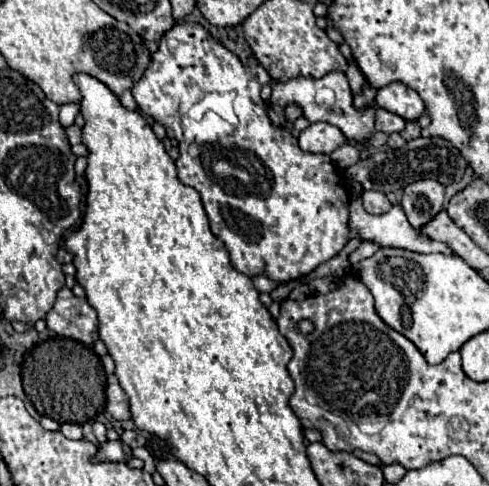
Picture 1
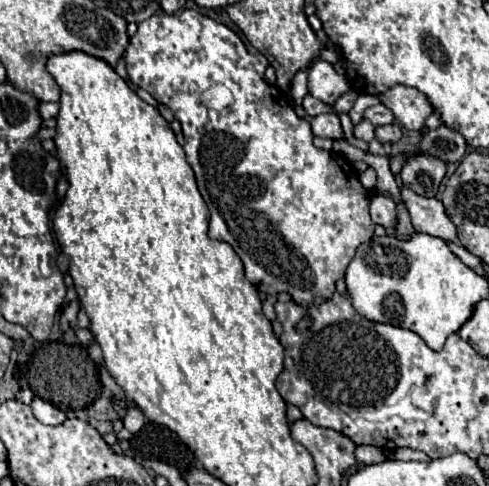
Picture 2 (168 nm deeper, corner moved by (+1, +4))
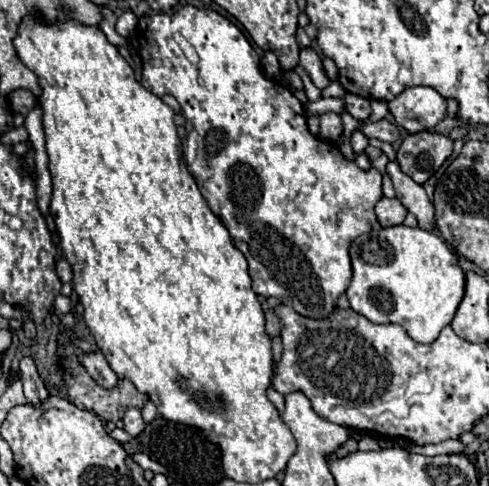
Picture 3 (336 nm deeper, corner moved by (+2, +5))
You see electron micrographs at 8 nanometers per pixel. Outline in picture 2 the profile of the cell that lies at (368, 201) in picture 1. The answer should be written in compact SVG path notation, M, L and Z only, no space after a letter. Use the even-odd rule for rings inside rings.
M384 194L374 196L372 202L370 202L370 218L376 224L390 230L392 224L396 222L396 202L390 196L384 196Z

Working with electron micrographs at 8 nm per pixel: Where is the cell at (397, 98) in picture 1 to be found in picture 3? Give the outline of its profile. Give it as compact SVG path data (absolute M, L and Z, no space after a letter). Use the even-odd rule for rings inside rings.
M409 87L389 101L389 111L397 125L405 127L409 133L419 133L433 129L445 119L447 101L431 87Z

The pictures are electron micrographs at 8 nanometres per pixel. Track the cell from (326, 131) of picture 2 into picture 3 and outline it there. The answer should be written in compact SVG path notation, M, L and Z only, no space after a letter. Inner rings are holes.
M323 113L321 115L321 129L319 129L319 137L325 141L337 141L341 137L343 125L341 125L341 117L337 113Z

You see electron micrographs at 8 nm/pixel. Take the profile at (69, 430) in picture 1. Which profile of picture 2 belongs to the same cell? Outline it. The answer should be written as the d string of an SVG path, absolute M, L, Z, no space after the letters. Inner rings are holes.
M34 398L32 402L32 412L34 416L42 422L42 424L50 424L50 426L60 426L62 422L66 422L66 414L62 410L58 410L56 406L52 406L50 402L42 400L42 398Z

